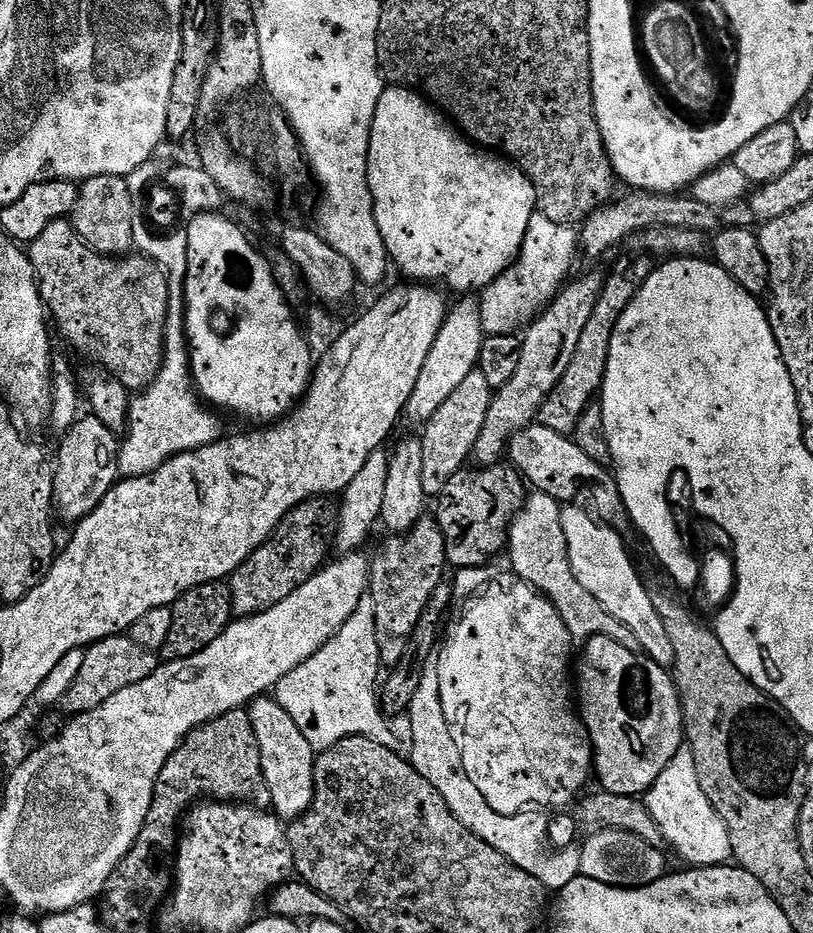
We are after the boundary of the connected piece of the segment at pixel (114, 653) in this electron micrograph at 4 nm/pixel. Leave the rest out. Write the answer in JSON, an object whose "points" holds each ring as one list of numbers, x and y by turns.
{"points":[[128,634,111,636,97,644,89,644,80,658,78,678,74,678,70,690,64,692,59,707,65,708,68,714,79,714,102,706,102,702,106,702,106,698,114,698,118,690,126,690,126,686,134,686,142,682,142,678,150,678,150,674,154,674,158,667,156,656,153,649,134,642]]}

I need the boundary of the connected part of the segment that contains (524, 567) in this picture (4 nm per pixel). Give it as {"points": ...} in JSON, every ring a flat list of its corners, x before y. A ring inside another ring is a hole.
{"points":[[533,491,525,499,523,508,517,512,512,523,508,525,508,543,506,556,512,559,512,568,517,577,525,580,530,586,537,588,545,598,558,610,562,622,566,622,566,630,577,641,584,642,594,636,605,636,631,652,640,652,638,638,618,618,606,614,606,610,574,578,574,570,570,566,566,536,562,534,561,501,550,498,546,494]]}

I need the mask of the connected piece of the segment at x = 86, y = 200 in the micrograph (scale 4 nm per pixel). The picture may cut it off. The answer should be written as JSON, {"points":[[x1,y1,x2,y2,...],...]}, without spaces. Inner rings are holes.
{"points":[[96,175,83,181,76,193,75,204,68,217,72,228,96,252,122,256,133,249,132,222,136,214,136,201,130,194,125,177]]}

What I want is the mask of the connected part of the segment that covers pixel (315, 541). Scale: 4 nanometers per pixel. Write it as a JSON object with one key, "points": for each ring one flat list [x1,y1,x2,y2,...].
{"points":[[328,498,304,500,294,510,290,510,290,514,286,514,286,518,276,527,270,539,258,546,258,550,254,550,254,554,250,554,250,558,246,558,246,562,242,562,242,566,238,566,238,570,232,573,230,587,233,617,256,616,260,612,270,610,270,606,278,606,282,598,290,598,290,594,294,594,298,586,302,586,315,572,320,571,329,559,328,548,330,552,330,545,336,535,337,515,337,505]]}

